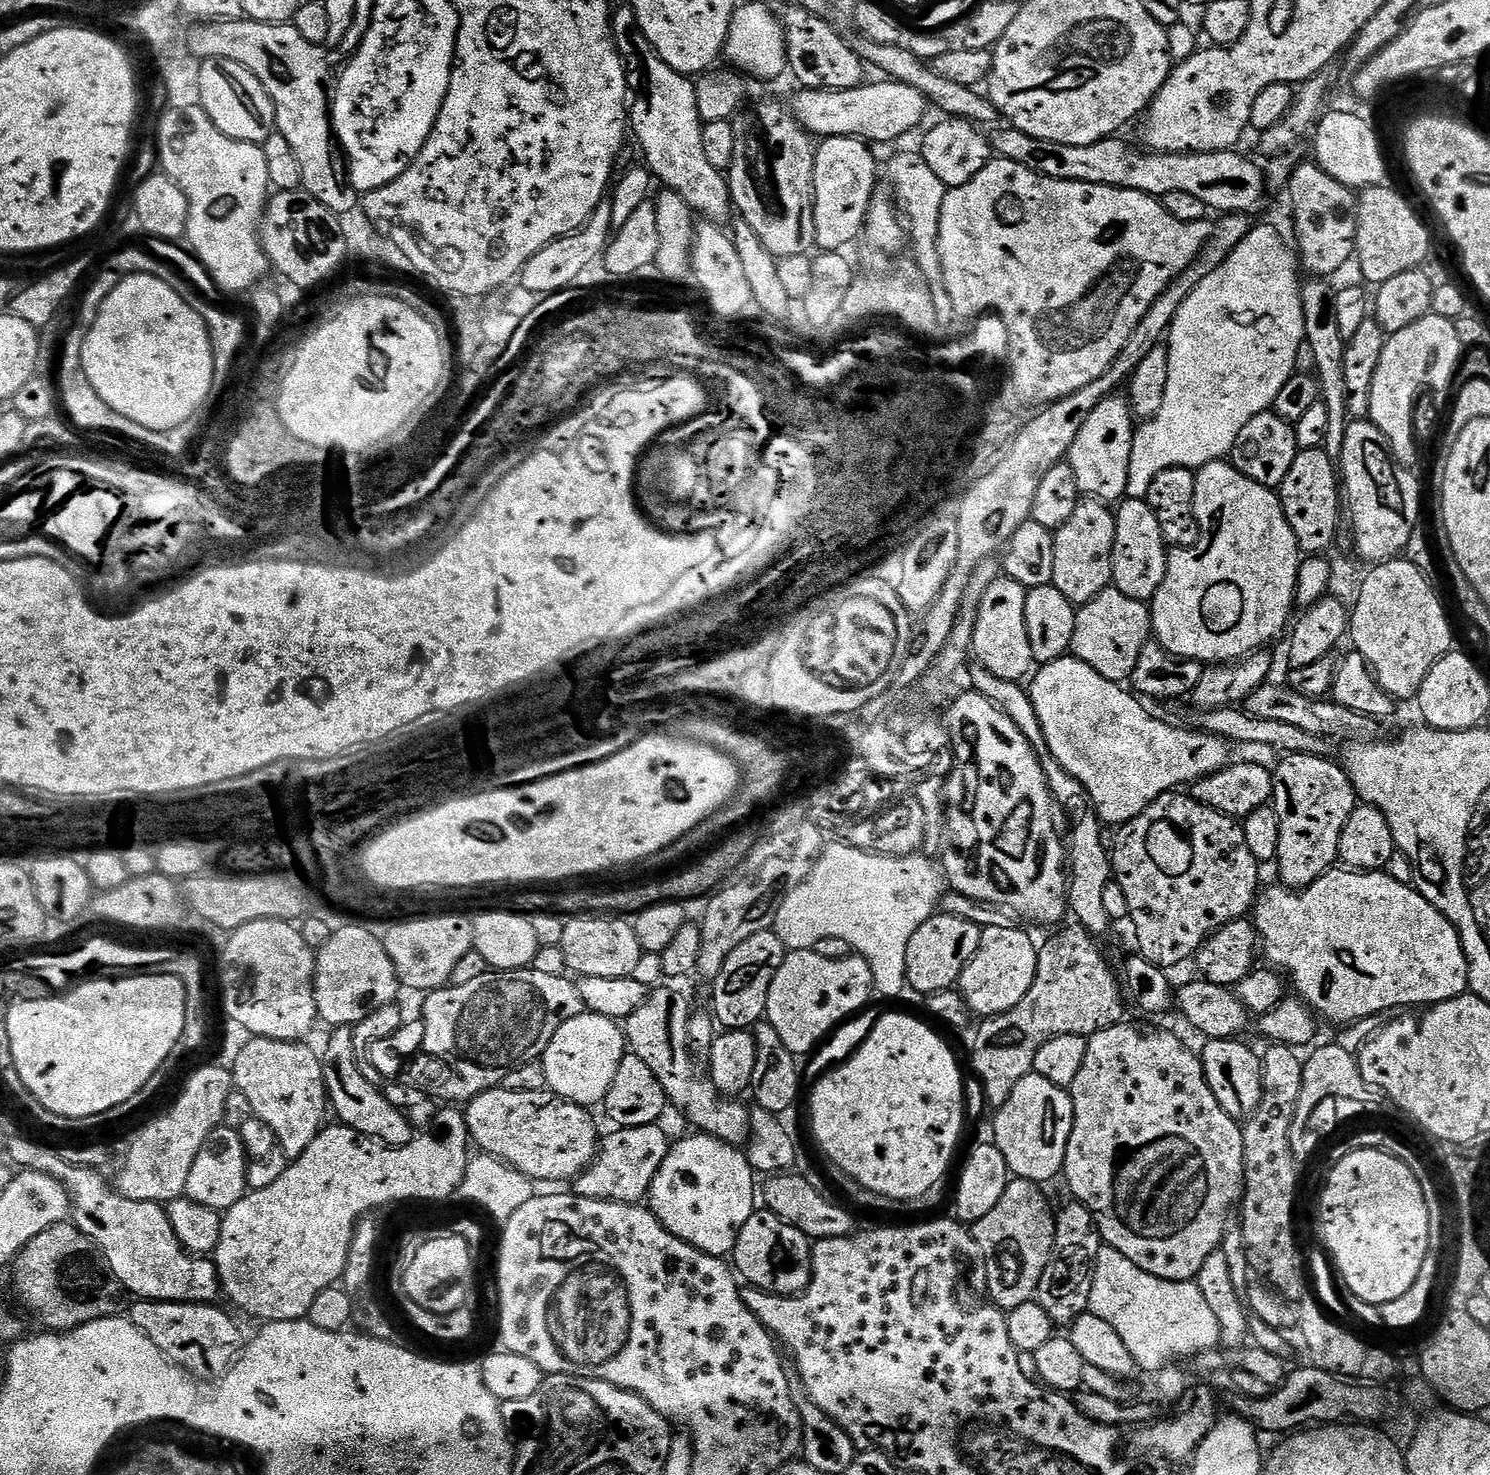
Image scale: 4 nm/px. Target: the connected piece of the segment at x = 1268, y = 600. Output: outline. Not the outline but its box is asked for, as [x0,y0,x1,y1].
[1150,459,1302,666]

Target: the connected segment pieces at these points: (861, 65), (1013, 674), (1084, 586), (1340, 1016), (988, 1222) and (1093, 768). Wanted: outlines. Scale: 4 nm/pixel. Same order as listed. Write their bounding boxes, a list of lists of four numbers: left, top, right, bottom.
[[782,6,866,90],[971,578,1033,682],[1051,498,1116,605],[1254,866,1469,1026],[971,1177,1056,1312],[1027,656,1230,826]]

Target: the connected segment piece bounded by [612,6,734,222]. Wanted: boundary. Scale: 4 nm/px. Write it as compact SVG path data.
M630 6L612 12L612 36L616 40L616 49L620 52L620 57L624 59L624 70L628 74L630 132L633 137L636 135L636 140L644 151L643 163L659 183L660 180L664 183L665 189L682 194L682 198L686 198L686 202L692 207L693 213L706 220L724 222L724 219L734 212L732 191L728 189L725 173L710 166L706 158L706 149L702 146L704 124L698 110L695 83L681 72L673 70L666 62L662 62L654 46L650 46L646 34L642 34L642 26L638 26L638 18Z

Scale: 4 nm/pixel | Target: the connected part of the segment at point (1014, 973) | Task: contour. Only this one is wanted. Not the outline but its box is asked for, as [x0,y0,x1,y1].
[958,924,1038,1017]

